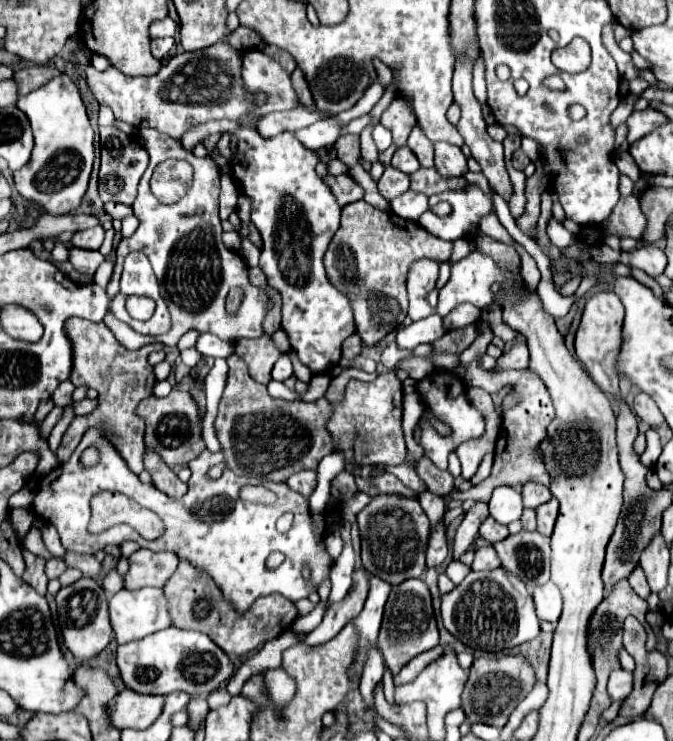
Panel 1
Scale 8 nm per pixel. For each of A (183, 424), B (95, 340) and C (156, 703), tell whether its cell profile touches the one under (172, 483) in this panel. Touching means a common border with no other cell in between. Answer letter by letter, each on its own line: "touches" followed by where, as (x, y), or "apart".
A: touches (160, 458)
B: touches (143, 460)
C: apart

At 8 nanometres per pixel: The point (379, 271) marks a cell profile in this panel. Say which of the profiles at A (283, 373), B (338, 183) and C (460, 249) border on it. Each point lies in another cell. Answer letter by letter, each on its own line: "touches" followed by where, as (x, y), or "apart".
A: apart
B: touches (352, 202)
C: touches (452, 251)

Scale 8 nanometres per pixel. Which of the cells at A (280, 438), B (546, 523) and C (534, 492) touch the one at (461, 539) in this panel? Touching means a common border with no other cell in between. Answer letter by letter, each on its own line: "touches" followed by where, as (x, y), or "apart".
A: apart
B: apart
C: apart

